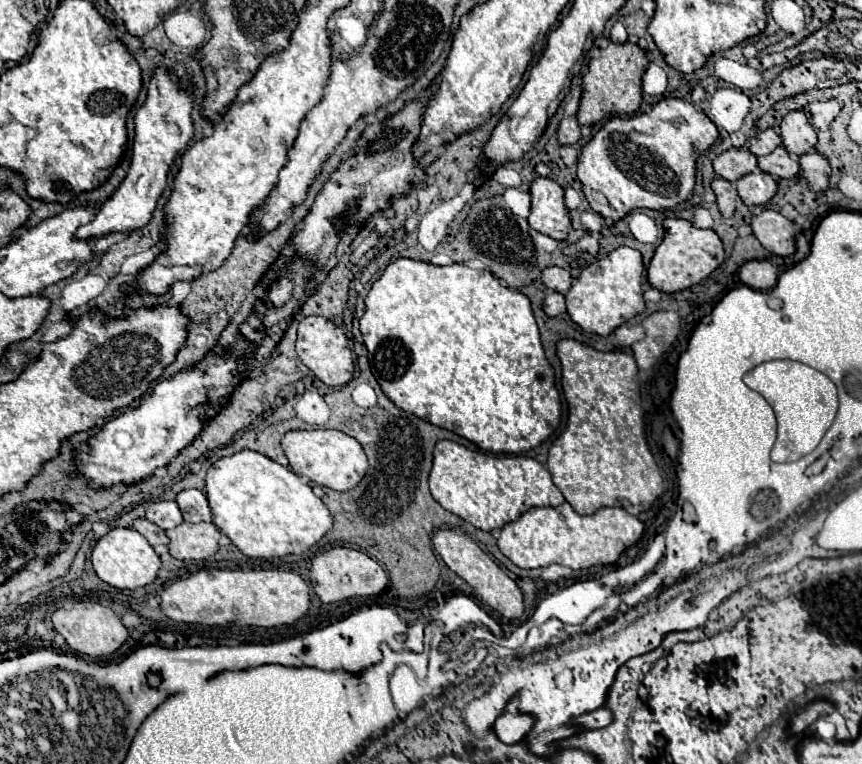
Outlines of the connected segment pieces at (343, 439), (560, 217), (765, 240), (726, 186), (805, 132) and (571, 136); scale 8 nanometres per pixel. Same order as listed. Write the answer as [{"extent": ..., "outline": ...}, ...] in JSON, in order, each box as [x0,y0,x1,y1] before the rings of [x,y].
[{"extent":[282,429,368,491],"outline":[[[310,429],[310,431],[288,431],[282,439],[282,449],[288,457],[288,465],[296,475],[308,477],[316,485],[330,487],[334,491],[354,489],[368,469],[362,445],[336,429]]]},{"extent":[528,177,572,239],"outline":[[[538,177],[530,187],[532,211],[528,223],[538,233],[544,233],[552,239],[566,239],[572,227],[568,209],[564,207],[564,189],[552,181]]]},{"extent":[752,209,796,255],"outline":[[[766,209],[752,219],[752,233],[774,255],[792,255],[796,251],[794,223],[778,211]]]},{"extent":[712,177,738,217],"outline":[[[716,177],[712,181],[712,189],[716,193],[716,201],[718,201],[718,211],[722,213],[722,217],[732,217],[734,213],[734,201],[738,197],[736,187],[720,177]]]},{"extent":[780,111,816,155],"outline":[[[790,111],[782,119],[780,137],[790,155],[804,155],[816,145],[816,131],[802,111]]]},{"extent":[558,117,580,145],"outline":[[[566,117],[558,125],[558,143],[560,145],[574,145],[580,139],[580,125],[576,117]]]}]

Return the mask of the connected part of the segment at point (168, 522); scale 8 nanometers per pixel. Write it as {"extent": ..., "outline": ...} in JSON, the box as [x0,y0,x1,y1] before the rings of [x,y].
{"extent":[144,501,184,529],"outline":[[[160,501],[160,503],[152,503],[148,509],[146,509],[146,515],[144,515],[150,523],[158,525],[160,529],[172,529],[176,525],[180,525],[184,519],[182,519],[182,513],[176,505],[176,501]]]}

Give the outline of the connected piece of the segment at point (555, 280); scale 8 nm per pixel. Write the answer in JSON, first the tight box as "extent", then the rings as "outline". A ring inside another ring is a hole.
{"extent":[542,267,572,295],"outline":[[[548,267],[542,271],[542,283],[552,289],[552,291],[558,291],[562,295],[566,295],[570,291],[570,285],[572,285],[572,277],[566,269],[560,269],[560,267]]]}

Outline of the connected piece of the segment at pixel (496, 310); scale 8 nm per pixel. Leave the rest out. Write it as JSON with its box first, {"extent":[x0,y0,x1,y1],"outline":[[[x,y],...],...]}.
{"extent":[360,259,560,455],"outline":[[[396,259],[394,263],[390,263],[384,269],[382,277],[372,285],[364,303],[366,303],[366,309],[360,319],[360,333],[362,333],[364,345],[368,349],[370,369],[372,369],[372,375],[376,377],[378,385],[382,387],[384,395],[396,407],[400,407],[402,411],[412,413],[412,415],[416,415],[436,427],[448,429],[448,431],[468,439],[470,443],[474,443],[478,449],[488,451],[488,453],[496,453],[496,455],[512,455],[512,453],[528,451],[532,447],[538,447],[542,441],[546,441],[556,431],[556,427],[560,423],[560,395],[554,387],[554,369],[550,367],[550,363],[544,357],[544,349],[540,343],[538,325],[532,317],[530,301],[522,293],[500,285],[498,279],[492,277],[492,273],[488,269],[472,269],[464,263],[436,267],[436,265],[430,265],[424,261]]]}

